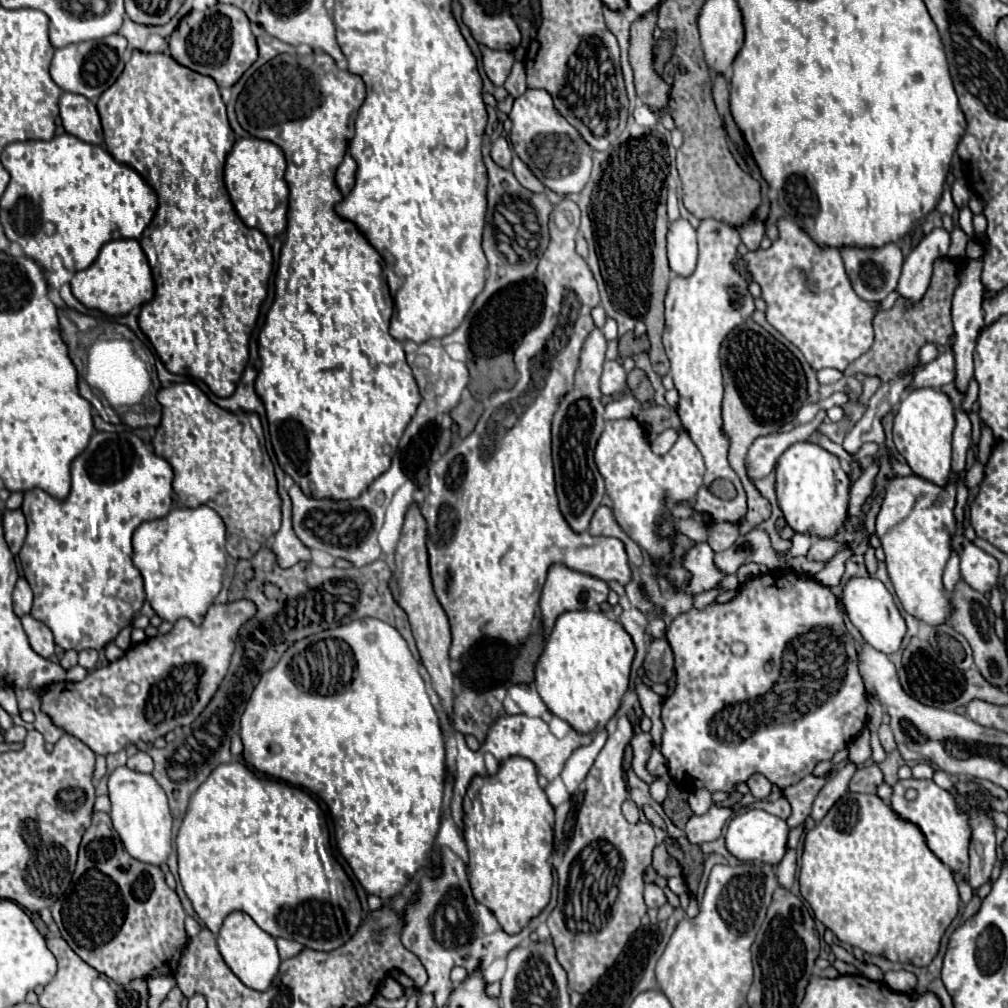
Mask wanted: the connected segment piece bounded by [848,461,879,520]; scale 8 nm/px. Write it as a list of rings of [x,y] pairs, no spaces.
[[[874,461],[858,480],[852,485],[849,495],[849,520],[852,517],[864,516],[862,508],[867,498],[871,495],[874,485],[875,476],[879,471],[879,462]]]

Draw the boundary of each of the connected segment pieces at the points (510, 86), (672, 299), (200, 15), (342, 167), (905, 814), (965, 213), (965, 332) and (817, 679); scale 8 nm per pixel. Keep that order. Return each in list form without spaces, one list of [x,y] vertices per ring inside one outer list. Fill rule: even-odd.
[[[515,62],[515,64],[513,64],[513,70],[511,70],[511,74],[509,74],[507,82],[505,82],[505,90],[507,90],[513,98],[521,96],[521,94],[527,90],[527,74],[525,74],[523,62]]]
[[[707,218],[701,220],[697,228],[699,240],[699,260],[693,276],[689,278],[673,278],[665,298],[665,334],[663,346],[667,358],[671,362],[669,374],[679,392],[677,414],[681,418],[683,428],[689,432],[691,440],[699,448],[705,464],[707,464],[707,486],[715,478],[731,480],[737,488],[737,496],[731,502],[723,502],[715,498],[707,488],[699,490],[695,510],[701,514],[709,514],[711,522],[741,522],[747,514],[747,496],[735,474],[735,470],[727,462],[729,438],[723,434],[721,426],[721,400],[723,400],[723,378],[721,378],[721,362],[719,348],[723,338],[739,326],[753,312],[753,296],[747,290],[745,278],[733,270],[731,260],[737,256],[739,234],[733,226]]]
[[[215,4],[205,12],[191,10],[173,30],[169,48],[179,64],[211,76],[219,88],[231,88],[257,60],[257,40],[251,32],[251,22],[245,12],[233,4]]]
[[[345,154],[343,162],[339,164],[337,174],[335,174],[335,182],[337,182],[337,186],[339,186],[343,196],[347,196],[353,190],[353,186],[355,186],[355,172],[357,172],[357,162],[351,158],[351,154]]]
[[[909,778],[909,780],[899,780],[893,786],[893,796],[889,802],[891,810],[921,828],[925,842],[929,846],[929,850],[943,862],[947,864],[955,874],[961,874],[967,880],[967,870],[969,870],[969,838],[971,838],[971,824],[969,824],[969,814],[965,814],[959,806],[957,800],[943,788],[939,788],[933,780],[917,780],[917,778]],[[907,788],[915,788],[917,790],[917,798],[913,802],[905,800],[905,790]]]
[[[965,206],[965,208],[961,208],[961,212],[959,212],[959,226],[967,232],[967,236],[971,238],[973,236],[973,212],[971,212],[969,206]]]
[[[967,260],[965,262],[965,270],[961,270],[959,278],[961,278],[961,286],[955,290],[953,296],[953,328],[955,328],[955,344],[953,344],[953,352],[955,352],[955,388],[959,394],[967,394],[969,382],[973,378],[973,350],[975,350],[975,342],[977,336],[981,332],[981,328],[985,326],[983,322],[983,286],[981,286],[981,260]]]
[[[789,570],[765,572],[757,578],[743,582],[739,592],[735,594],[735,598],[731,598],[725,604],[713,602],[713,604],[705,606],[703,610],[691,608],[689,612],[679,614],[669,624],[665,638],[673,650],[673,656],[675,656],[677,686],[675,686],[675,692],[663,702],[663,710],[661,710],[661,720],[665,726],[661,752],[667,758],[669,774],[685,790],[707,788],[709,792],[717,792],[717,790],[733,792],[735,790],[733,786],[737,782],[747,782],[747,778],[755,772],[763,774],[771,784],[785,790],[785,788],[797,784],[799,780],[803,780],[805,776],[809,776],[813,772],[813,768],[817,766],[817,762],[831,760],[833,754],[837,750],[845,748],[855,736],[859,736],[867,724],[865,722],[867,720],[867,690],[865,690],[863,678],[857,668],[857,652],[855,652],[853,638],[845,628],[843,614],[837,608],[835,594],[827,586],[819,584],[815,578],[797,576],[795,572],[789,572]]]

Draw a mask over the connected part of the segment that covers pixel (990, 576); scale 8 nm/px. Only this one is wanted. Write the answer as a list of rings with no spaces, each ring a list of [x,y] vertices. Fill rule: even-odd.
[[[969,542],[961,554],[961,576],[973,590],[991,592],[999,578],[999,562]]]

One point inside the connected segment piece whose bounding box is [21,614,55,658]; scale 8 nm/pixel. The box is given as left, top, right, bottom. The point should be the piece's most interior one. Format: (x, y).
(40, 637)

